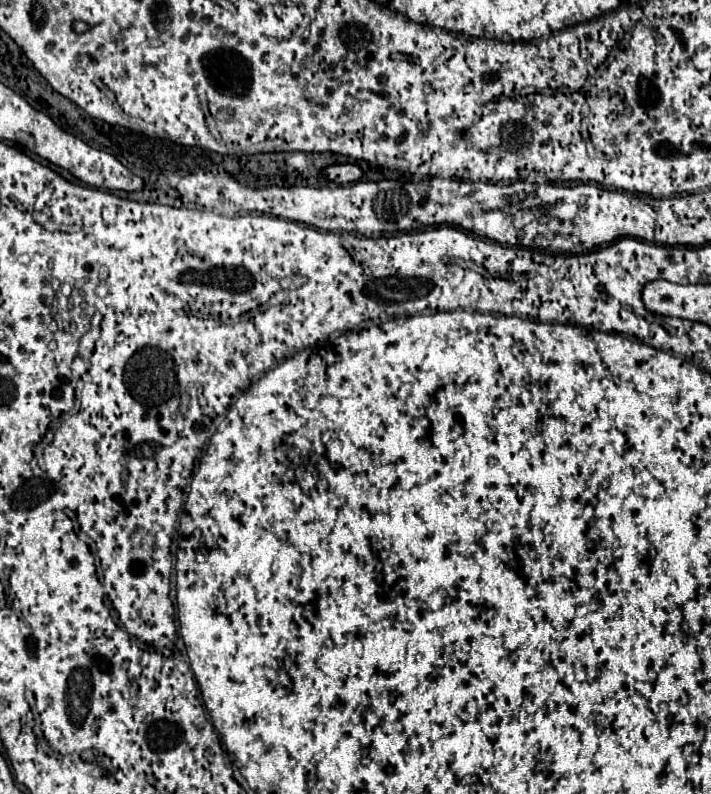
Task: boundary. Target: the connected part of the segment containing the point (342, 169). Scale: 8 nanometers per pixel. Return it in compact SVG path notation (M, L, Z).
M343 163L343 165L331 165L325 169L325 175L335 181L335 183L353 183L353 181L359 181L363 171L359 165L353 165L353 163Z

